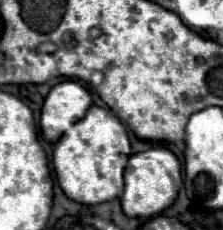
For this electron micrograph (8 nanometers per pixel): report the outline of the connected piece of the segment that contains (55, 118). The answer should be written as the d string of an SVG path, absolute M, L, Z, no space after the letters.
M68 79L54 85L42 105L40 117L42 137L50 143L56 143L72 123L86 115L90 105L92 105L90 91L80 81Z

